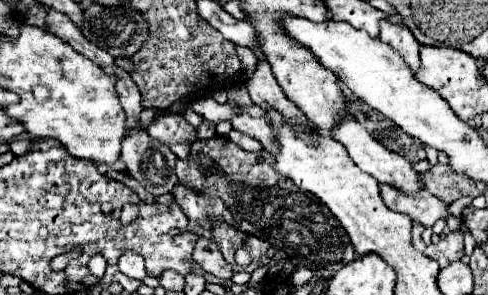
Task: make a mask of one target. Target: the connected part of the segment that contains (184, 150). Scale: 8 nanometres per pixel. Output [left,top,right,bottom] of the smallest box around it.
[147,112,197,158]

